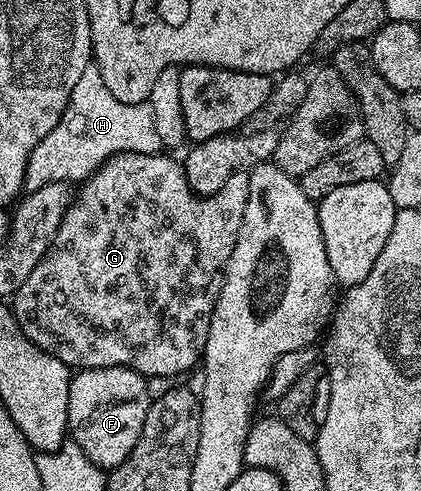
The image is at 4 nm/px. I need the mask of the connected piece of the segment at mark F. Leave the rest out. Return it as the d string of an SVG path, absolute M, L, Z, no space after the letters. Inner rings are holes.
M122 365L83 369L69 378L69 427L72 444L77 445L102 471L118 469L141 438L143 423L151 404L147 380Z

